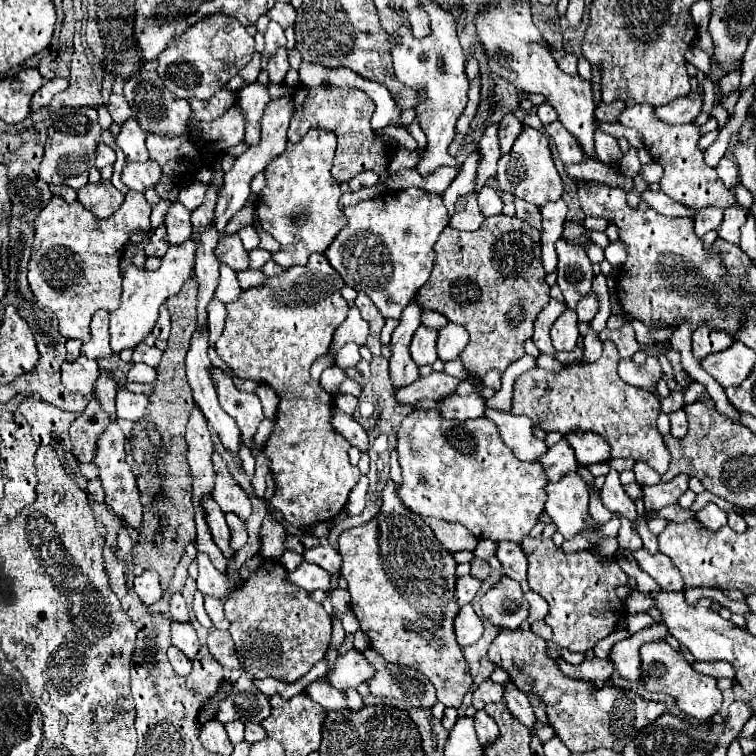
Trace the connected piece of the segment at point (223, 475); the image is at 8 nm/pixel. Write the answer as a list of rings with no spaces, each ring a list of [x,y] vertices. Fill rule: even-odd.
[[[214,454],[212,462],[214,462],[214,472],[216,472],[212,496],[216,498],[216,502],[220,504],[224,514],[226,512],[234,512],[242,520],[248,520],[250,512],[252,512],[248,496],[244,494],[244,490],[240,486],[236,486],[236,482],[228,474],[228,468],[226,468],[224,460],[218,454]]]

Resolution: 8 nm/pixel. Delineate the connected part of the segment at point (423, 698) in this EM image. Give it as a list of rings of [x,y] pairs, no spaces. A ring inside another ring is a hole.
[[[366,648],[360,654],[376,668],[376,674],[368,680],[368,688],[374,696],[396,698],[422,708],[434,706],[436,690],[424,674],[386,662],[374,648]]]

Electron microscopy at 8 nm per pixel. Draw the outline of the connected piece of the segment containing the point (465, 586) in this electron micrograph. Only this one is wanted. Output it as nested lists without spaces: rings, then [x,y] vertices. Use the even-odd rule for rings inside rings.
[[[458,576],[456,578],[456,592],[454,592],[454,600],[458,602],[458,606],[470,604],[480,588],[480,580],[472,578],[472,576]]]

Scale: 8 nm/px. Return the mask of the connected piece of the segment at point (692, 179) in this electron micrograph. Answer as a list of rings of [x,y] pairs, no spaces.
[[[634,104],[632,108],[624,108],[618,116],[618,122],[630,128],[636,128],[642,136],[644,136],[644,146],[650,152],[650,156],[654,158],[654,162],[658,162],[664,168],[664,178],[660,182],[662,192],[668,194],[672,200],[682,202],[690,208],[728,208],[736,202],[734,194],[730,188],[726,188],[726,184],[718,178],[714,168],[708,168],[704,164],[704,152],[698,148],[698,140],[700,140],[700,128],[696,124],[680,124],[680,126],[672,126],[672,124],[664,124],[662,120],[656,120],[656,116],[652,116],[654,108],[648,104]]]

